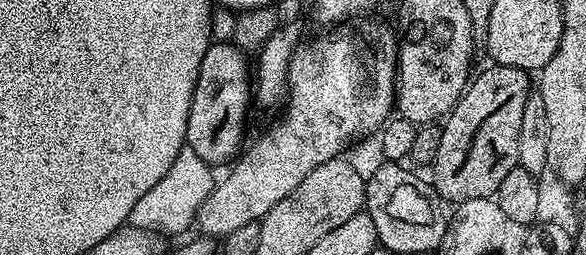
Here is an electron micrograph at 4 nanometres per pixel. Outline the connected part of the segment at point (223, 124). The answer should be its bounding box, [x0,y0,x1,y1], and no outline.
[186,41,252,168]

